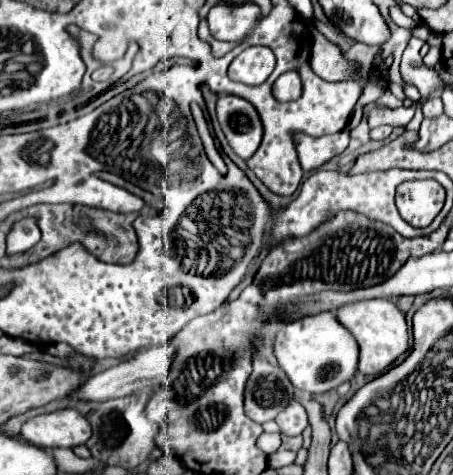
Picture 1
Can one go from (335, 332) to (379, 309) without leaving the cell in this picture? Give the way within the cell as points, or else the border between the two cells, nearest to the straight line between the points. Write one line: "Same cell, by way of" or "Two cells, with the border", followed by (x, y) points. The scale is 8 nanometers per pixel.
Two cells, with the border (334, 311), (336, 318), (346, 328), (349, 328), (349, 331), (352, 332), (354, 338), (356, 338), (357, 345), (360, 349), (358, 362), (359, 373)

